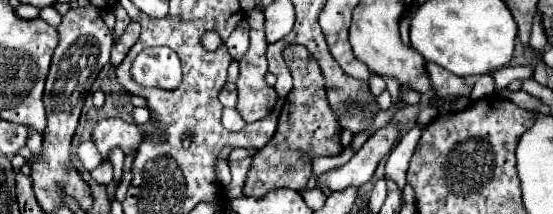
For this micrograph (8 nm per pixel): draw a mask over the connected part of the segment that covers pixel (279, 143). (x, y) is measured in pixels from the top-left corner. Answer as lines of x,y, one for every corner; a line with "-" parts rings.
295,45
295,47
287,47
285,49
285,61
287,67
291,71
293,77
293,89
285,99
285,105
281,109
281,117
279,117
279,127
275,137
253,157
253,163
249,167
247,179
243,183
243,191
245,187
305,187
309,177
311,177
311,161
315,157
321,155
341,155
343,153
343,145
341,145
341,137
339,137
339,123
337,123
337,115
331,111
327,97
325,97
325,81
321,75
321,69
317,65
317,61
311,57
311,53
303,47
303,45

